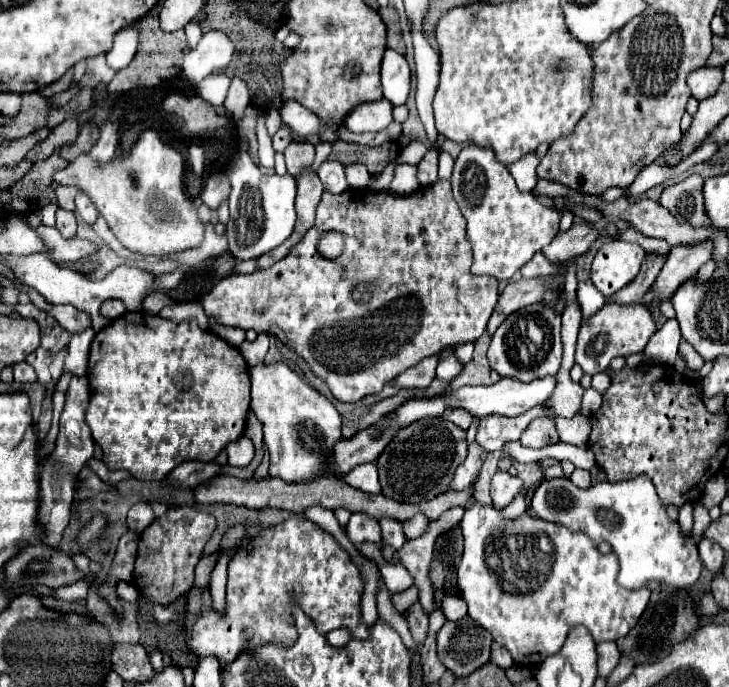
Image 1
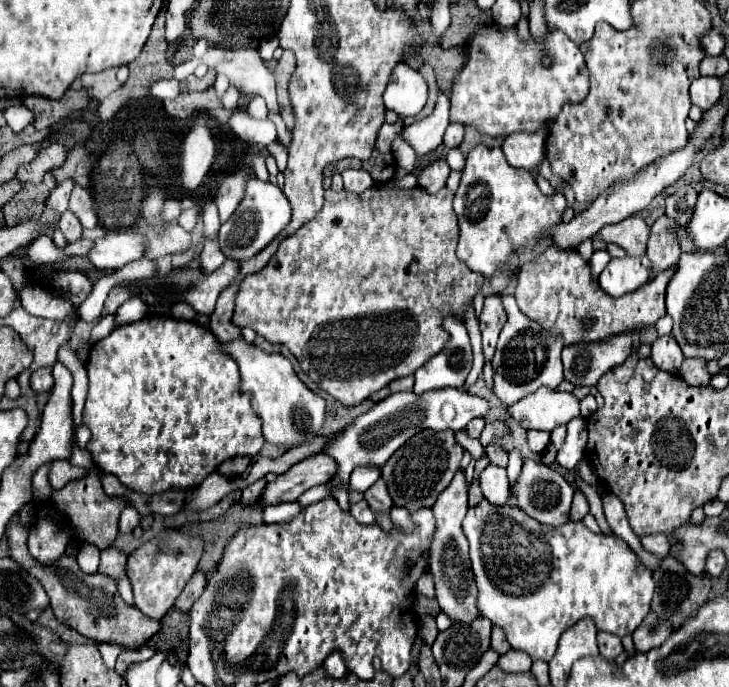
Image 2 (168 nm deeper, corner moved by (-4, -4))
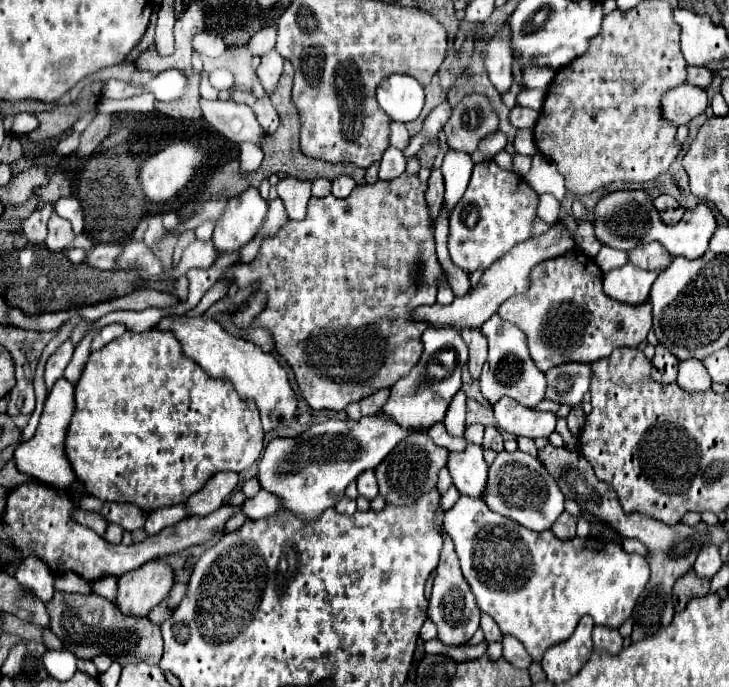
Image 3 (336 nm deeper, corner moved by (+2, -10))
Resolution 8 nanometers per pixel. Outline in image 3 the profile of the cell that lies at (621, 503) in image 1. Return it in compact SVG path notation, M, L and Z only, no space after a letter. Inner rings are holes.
M504 449L496 455L494 463L488 467L488 487L484 489L484 503L492 511L498 511L498 515L504 515L532 531L550 529L558 515L564 511L564 495L552 475L548 475L544 465L536 457L530 457L520 449L516 449L514 453L508 453Z

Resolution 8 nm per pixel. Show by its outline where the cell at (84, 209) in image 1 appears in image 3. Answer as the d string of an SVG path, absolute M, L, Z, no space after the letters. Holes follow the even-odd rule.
M62 197L56 205L54 205L54 211L68 219L72 223L72 229L74 233L82 233L84 229L84 213L82 213L82 205L76 197Z

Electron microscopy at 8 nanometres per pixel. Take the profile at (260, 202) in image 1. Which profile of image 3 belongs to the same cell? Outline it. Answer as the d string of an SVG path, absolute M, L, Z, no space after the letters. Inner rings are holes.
M246 189L244 193L232 197L216 221L214 245L220 251L242 249L258 231L268 211L268 201L264 201L258 189Z

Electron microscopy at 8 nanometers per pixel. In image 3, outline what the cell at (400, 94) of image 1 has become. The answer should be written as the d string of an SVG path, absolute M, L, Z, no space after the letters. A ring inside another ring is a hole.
M392 75L378 87L378 103L392 121L416 121L424 105L424 89L408 75Z

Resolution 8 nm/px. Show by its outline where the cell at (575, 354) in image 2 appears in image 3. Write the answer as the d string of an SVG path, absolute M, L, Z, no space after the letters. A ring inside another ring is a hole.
M564 363L552 367L546 373L546 395L544 399L576 407L582 403L584 393L590 389L590 365Z

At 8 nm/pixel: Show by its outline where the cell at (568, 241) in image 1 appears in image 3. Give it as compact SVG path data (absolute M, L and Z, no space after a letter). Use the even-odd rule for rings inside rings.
M650 243L630 251L630 261L646 271L660 271L670 265L672 255L660 243Z

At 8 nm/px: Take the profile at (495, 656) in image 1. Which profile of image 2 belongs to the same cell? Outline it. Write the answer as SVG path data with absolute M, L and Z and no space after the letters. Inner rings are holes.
M492 627L492 649L498 653L498 655L504 655L510 651L510 645L502 633L502 629L498 627Z

